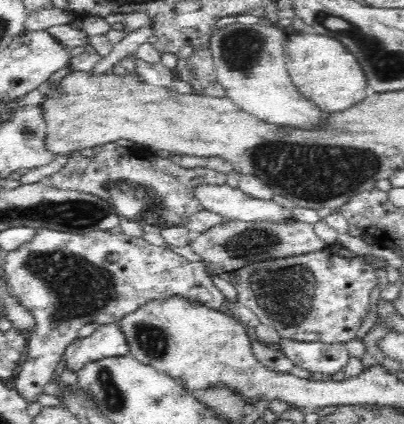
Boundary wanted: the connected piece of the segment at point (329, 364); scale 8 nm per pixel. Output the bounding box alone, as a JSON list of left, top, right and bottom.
[276,337,350,374]

